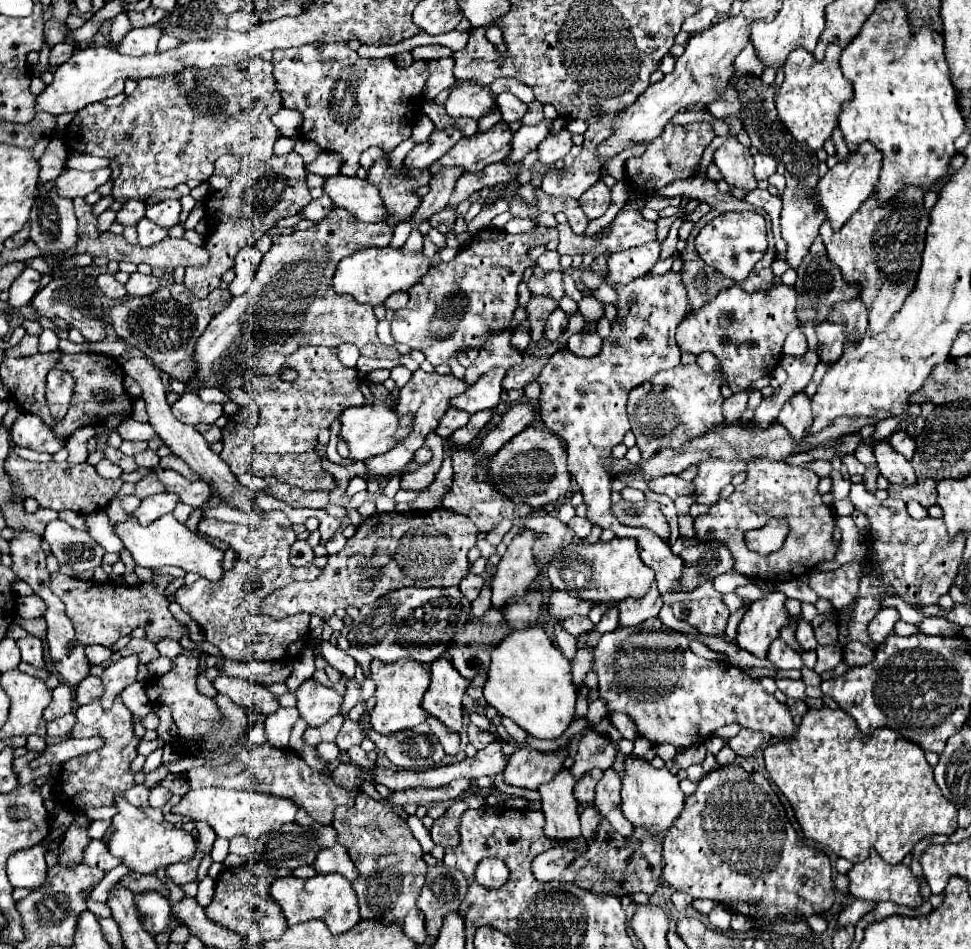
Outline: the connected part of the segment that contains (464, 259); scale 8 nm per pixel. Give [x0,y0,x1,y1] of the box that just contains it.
[391,226,557,366]

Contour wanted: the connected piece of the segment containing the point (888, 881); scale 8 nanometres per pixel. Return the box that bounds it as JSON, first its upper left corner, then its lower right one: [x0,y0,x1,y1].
[849,852,923,908]

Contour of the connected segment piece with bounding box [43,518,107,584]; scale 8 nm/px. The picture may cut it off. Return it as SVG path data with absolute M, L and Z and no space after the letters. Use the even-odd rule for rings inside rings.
M57 518L47 524L43 542L51 548L51 554L59 564L69 564L75 572L93 570L93 580L97 584L103 584L103 580L107 580L107 574L101 570L101 556L105 550L87 532L75 530Z

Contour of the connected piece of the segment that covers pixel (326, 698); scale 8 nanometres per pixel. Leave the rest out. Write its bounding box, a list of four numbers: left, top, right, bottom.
[297,678,343,726]

